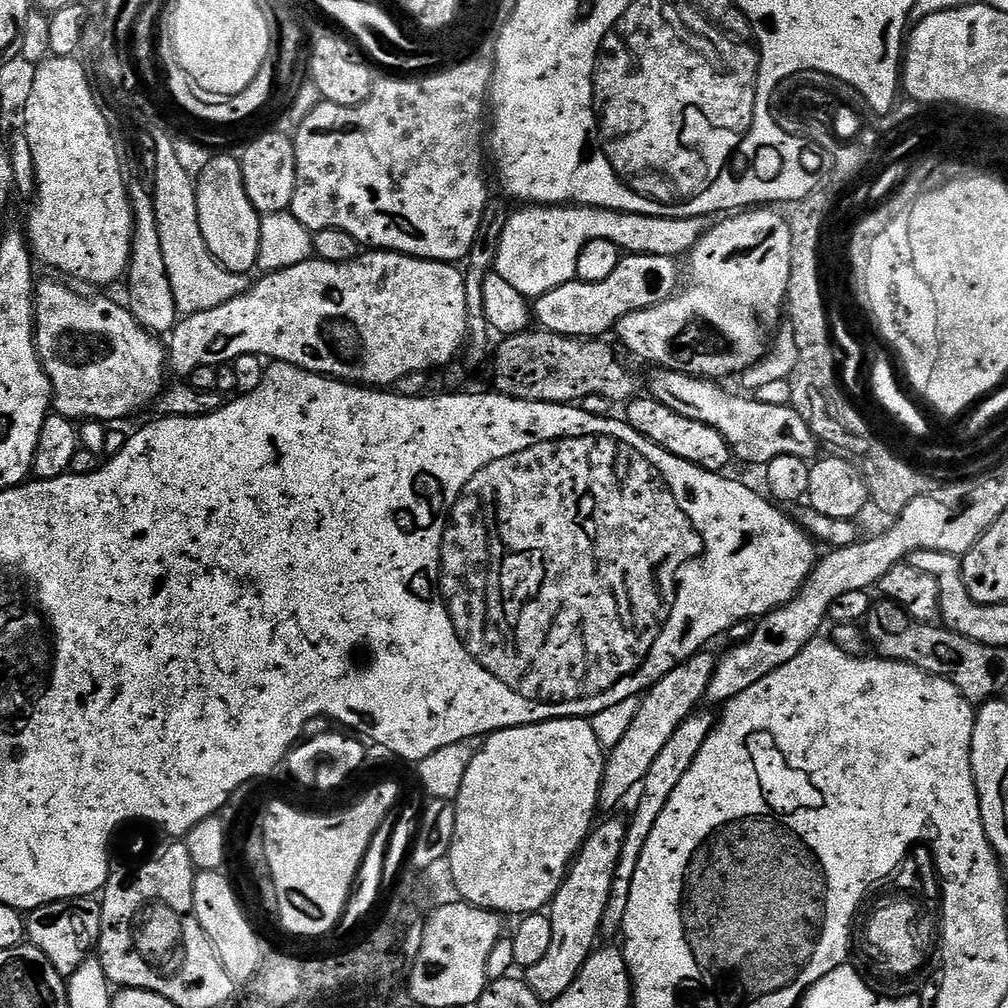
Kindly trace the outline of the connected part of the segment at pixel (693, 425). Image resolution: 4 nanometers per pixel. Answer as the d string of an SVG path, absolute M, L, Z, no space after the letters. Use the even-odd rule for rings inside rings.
M633 398L627 401L628 416L626 423L642 438L654 442L662 450L674 454L691 464L699 464L708 472L723 473L728 463L733 463L732 447L712 426L702 422L694 422L690 418L682 418L682 414L674 414L670 406L662 406L662 402L651 398Z

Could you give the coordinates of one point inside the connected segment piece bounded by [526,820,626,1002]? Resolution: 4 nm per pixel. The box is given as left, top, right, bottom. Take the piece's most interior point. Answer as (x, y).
(574, 915)

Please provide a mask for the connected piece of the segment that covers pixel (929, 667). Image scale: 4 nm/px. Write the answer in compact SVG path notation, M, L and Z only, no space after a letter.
M880 598L877 601L869 607L866 617L866 640L871 647L872 644L876 647L877 657L909 664L932 676L949 680L973 706L979 706L999 693L996 691L1000 688L1000 675L1004 672L1005 649L974 642L932 622L914 620L892 600Z

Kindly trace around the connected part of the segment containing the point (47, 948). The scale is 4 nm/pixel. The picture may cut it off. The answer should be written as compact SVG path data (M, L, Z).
M95 899L59 900L38 906L26 916L26 940L46 954L54 970L65 978L93 955L100 938L100 905Z

